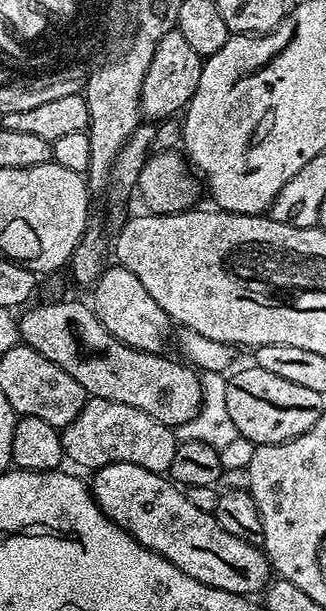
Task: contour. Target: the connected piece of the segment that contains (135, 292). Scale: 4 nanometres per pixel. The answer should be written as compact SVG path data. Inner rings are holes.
M119 263L109 264L96 280L96 284L91 286L90 293L92 293L92 301L90 300L92 312L96 314L102 327L106 327L110 335L114 335L114 339L147 353L158 353L165 348L164 340L167 337L169 340L170 337L170 329L168 333L170 318L166 311L162 311L162 307L158 307L158 303L154 303L150 291L142 287L142 279L138 279L134 271Z

